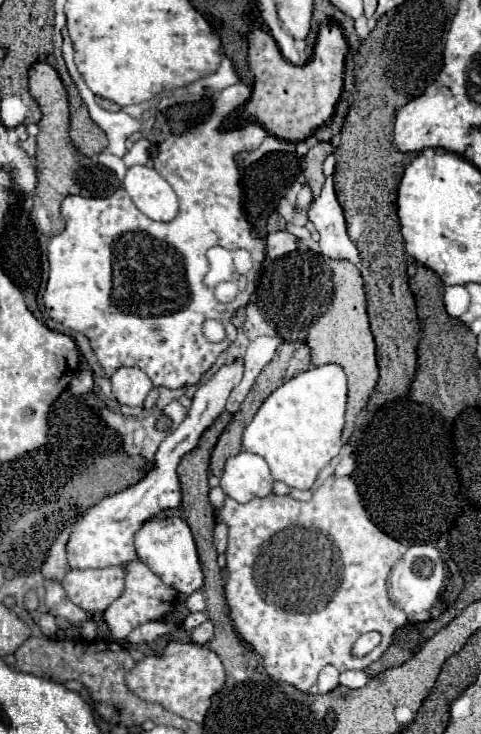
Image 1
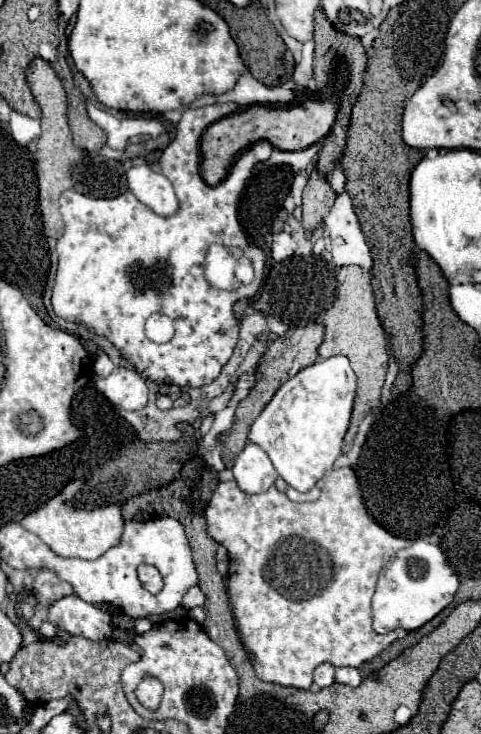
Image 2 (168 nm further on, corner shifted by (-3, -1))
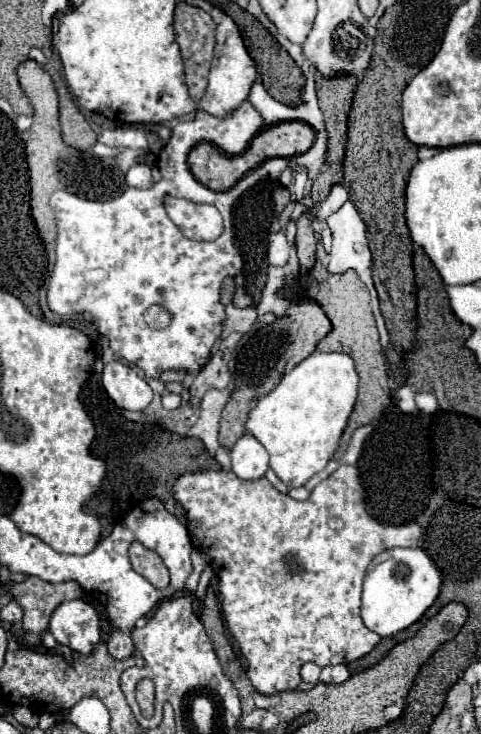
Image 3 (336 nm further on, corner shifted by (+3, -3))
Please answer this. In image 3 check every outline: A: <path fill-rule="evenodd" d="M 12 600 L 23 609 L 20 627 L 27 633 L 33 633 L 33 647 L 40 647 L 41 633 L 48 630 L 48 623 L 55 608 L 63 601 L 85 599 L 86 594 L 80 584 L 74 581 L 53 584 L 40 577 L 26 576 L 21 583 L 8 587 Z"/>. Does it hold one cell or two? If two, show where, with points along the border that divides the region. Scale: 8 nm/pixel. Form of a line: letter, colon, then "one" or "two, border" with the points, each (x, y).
A: one

